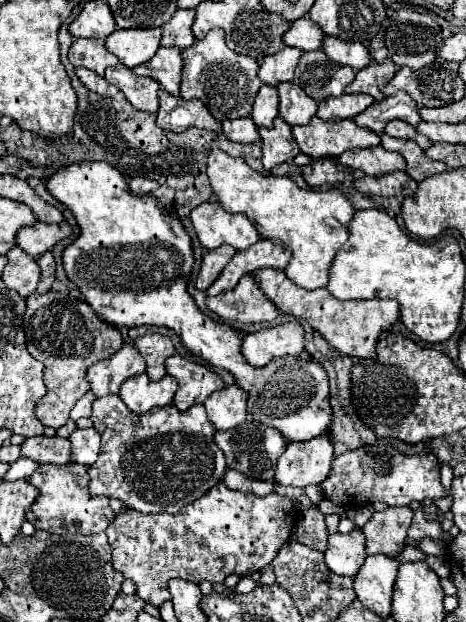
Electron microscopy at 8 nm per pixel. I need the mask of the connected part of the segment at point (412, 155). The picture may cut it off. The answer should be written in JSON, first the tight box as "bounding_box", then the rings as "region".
{"bounding_box":[380,134,448,182],"region":[[[386,134],[380,136],[382,142],[380,146],[384,150],[392,150],[392,152],[400,152],[406,160],[406,174],[416,180],[422,182],[434,174],[444,172],[448,166],[444,162],[438,160],[430,160],[424,150],[420,150],[420,146],[416,146],[412,140],[398,140],[398,138],[388,138]]]}

